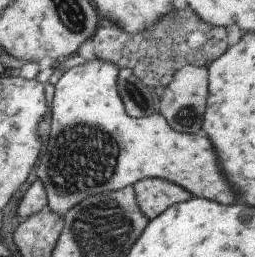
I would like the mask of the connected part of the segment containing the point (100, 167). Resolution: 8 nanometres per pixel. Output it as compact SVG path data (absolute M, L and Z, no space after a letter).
M94 58L87 64L73 67L67 71L55 86L52 109L52 125L46 138L40 161L35 165L35 175L41 179L49 199L48 207L62 217L71 209L80 205L84 199L100 193L92 193L92 177L98 187L104 187L104 193L118 191L128 185L138 184L140 180L160 178L187 189L196 198L218 201L230 205L236 201L226 177L218 167L218 159L208 135L187 134L176 131L160 113L141 118L126 113L124 100L119 93L119 71L121 67L110 62Z

